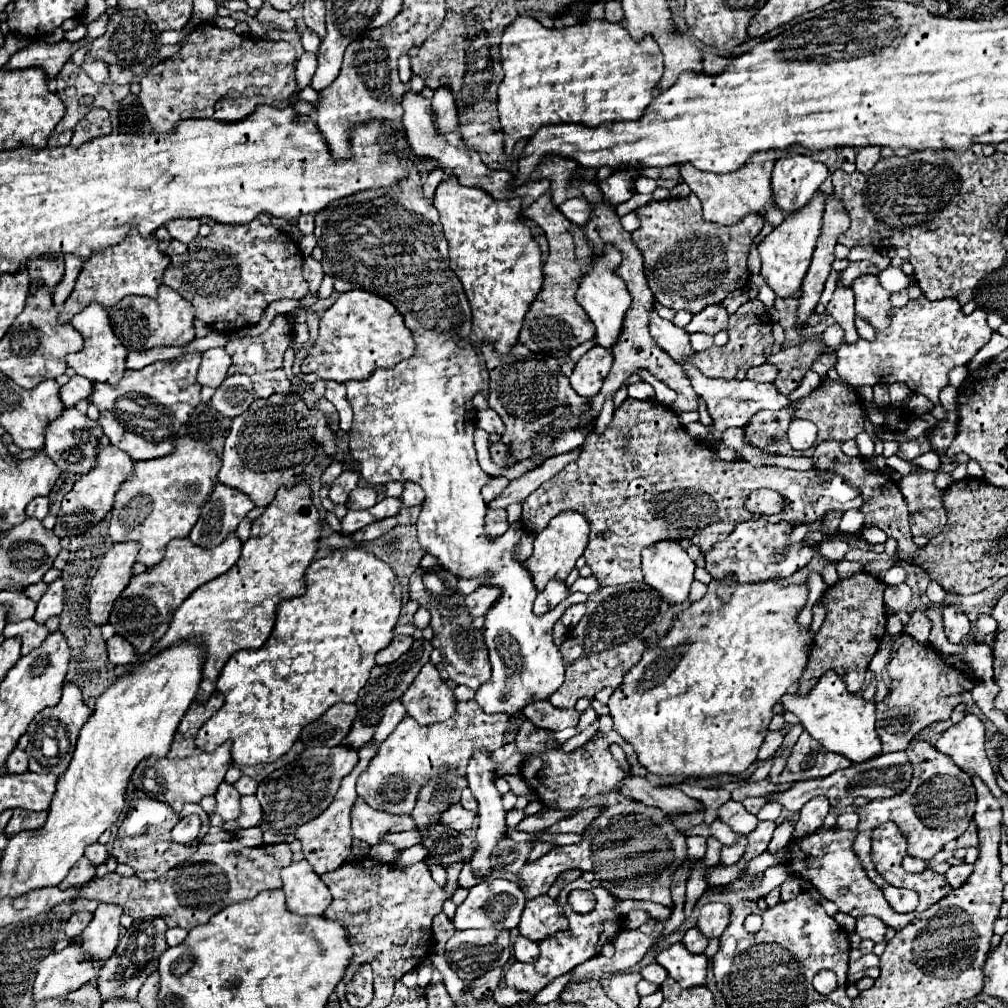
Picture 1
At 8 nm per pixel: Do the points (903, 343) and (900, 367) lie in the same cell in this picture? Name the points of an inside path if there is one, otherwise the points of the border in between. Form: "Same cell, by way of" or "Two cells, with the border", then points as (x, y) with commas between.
Same cell, by way of (902, 355)

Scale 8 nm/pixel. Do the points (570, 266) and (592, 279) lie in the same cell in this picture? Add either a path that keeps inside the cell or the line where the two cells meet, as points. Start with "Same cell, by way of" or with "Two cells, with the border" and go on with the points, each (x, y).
Two cells, with the border (594, 253), (594, 260), (590, 268), (580, 279), (575, 298), (595, 325), (595, 338)

